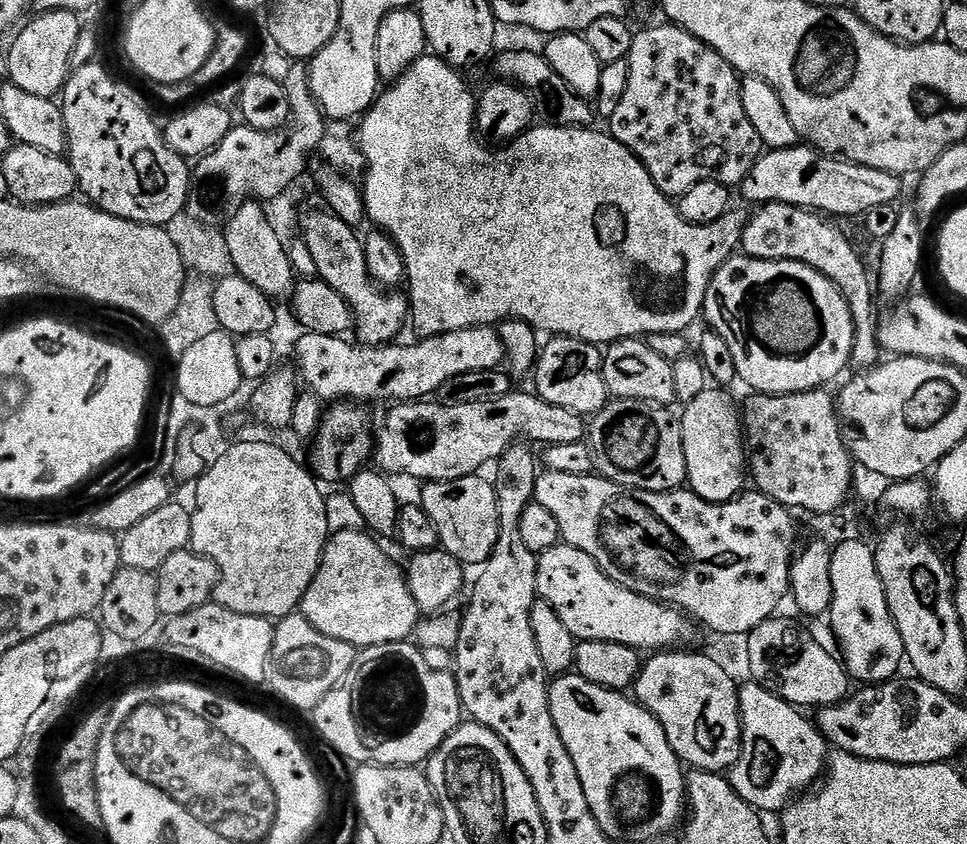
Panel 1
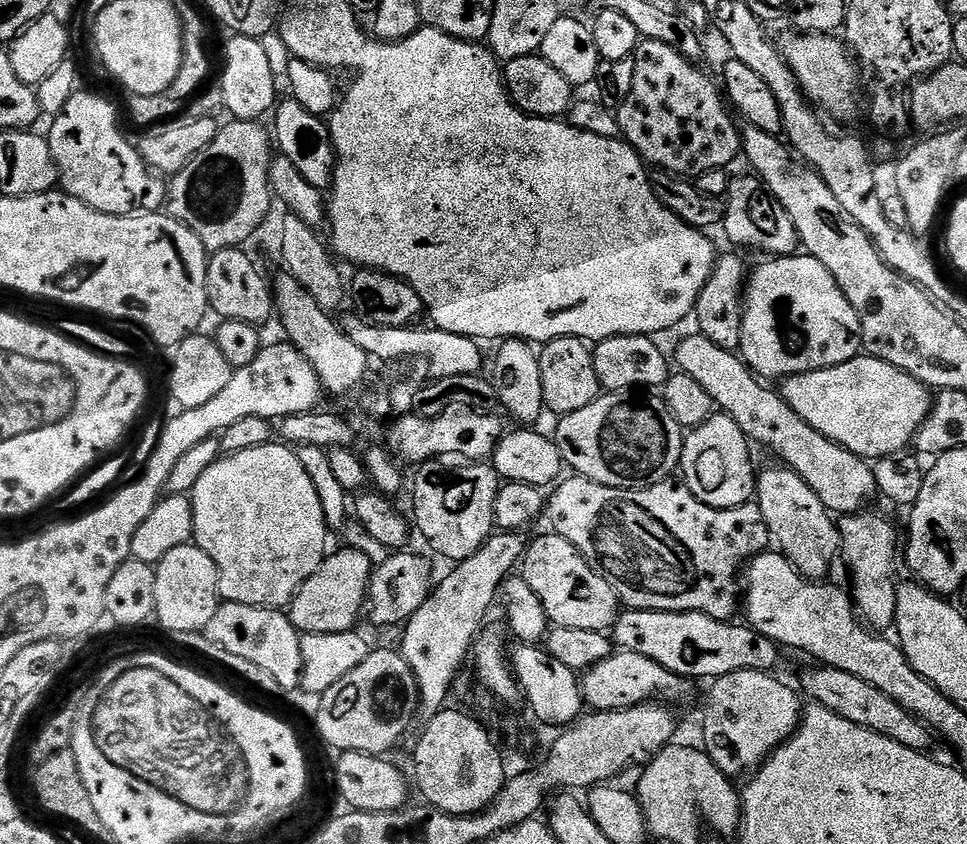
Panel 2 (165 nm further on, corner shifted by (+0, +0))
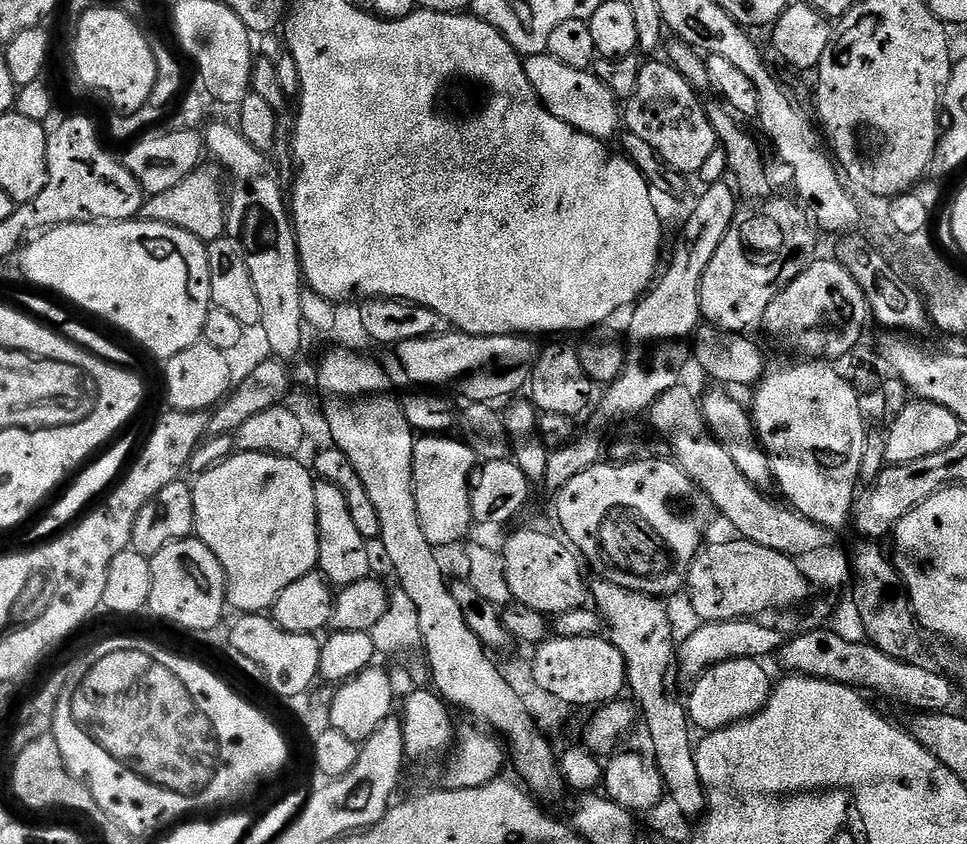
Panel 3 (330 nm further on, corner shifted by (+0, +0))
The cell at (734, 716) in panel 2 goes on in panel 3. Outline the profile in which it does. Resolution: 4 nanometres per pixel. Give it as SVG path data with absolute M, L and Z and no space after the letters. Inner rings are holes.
M759 659L727 660L715 664L706 670L691 685L692 693L686 699L688 718L697 729L704 728L705 733L717 732L720 728L729 728L737 720L747 720L768 705L772 696L774 680L768 677Z

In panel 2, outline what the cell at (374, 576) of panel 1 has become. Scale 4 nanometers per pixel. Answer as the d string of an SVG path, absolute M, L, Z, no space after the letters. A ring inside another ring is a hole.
M347 546L341 547L341 552L333 551L325 555L320 563L320 568L311 576L307 582L296 591L296 597L290 605L292 624L301 634L313 632L314 634L338 634L339 632L351 632L357 627L356 619L361 619L366 608L368 599L368 583L372 580L374 565L366 554L360 553L357 549Z

